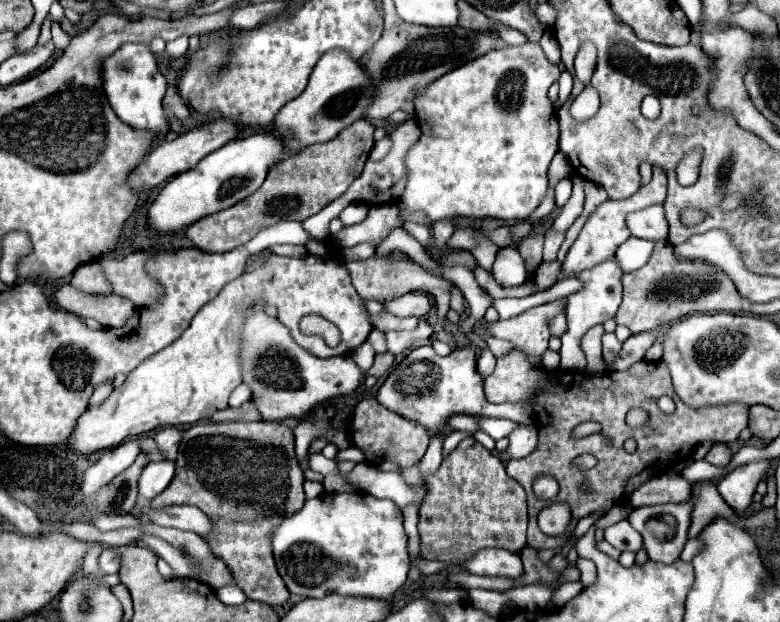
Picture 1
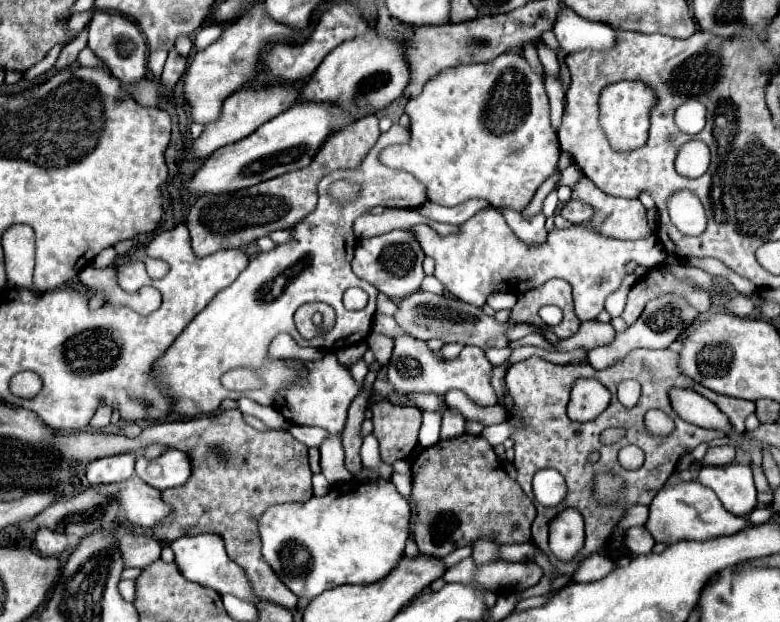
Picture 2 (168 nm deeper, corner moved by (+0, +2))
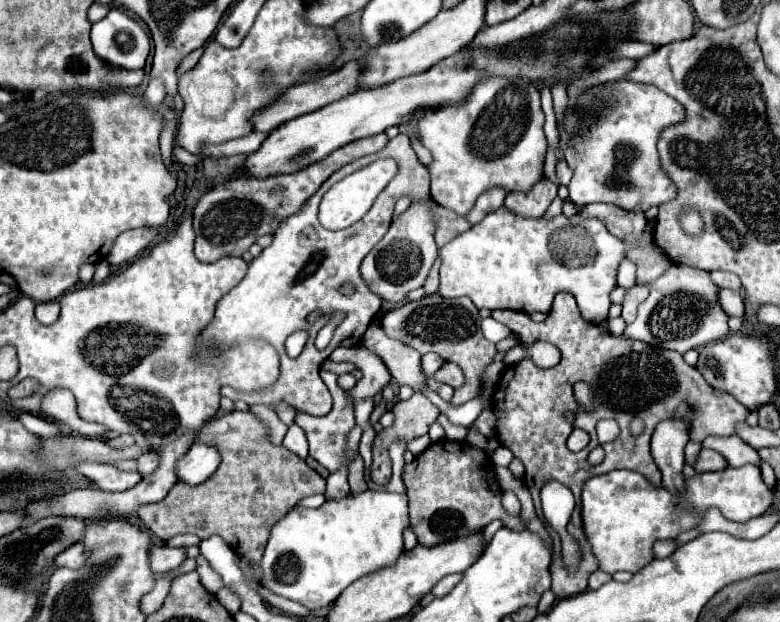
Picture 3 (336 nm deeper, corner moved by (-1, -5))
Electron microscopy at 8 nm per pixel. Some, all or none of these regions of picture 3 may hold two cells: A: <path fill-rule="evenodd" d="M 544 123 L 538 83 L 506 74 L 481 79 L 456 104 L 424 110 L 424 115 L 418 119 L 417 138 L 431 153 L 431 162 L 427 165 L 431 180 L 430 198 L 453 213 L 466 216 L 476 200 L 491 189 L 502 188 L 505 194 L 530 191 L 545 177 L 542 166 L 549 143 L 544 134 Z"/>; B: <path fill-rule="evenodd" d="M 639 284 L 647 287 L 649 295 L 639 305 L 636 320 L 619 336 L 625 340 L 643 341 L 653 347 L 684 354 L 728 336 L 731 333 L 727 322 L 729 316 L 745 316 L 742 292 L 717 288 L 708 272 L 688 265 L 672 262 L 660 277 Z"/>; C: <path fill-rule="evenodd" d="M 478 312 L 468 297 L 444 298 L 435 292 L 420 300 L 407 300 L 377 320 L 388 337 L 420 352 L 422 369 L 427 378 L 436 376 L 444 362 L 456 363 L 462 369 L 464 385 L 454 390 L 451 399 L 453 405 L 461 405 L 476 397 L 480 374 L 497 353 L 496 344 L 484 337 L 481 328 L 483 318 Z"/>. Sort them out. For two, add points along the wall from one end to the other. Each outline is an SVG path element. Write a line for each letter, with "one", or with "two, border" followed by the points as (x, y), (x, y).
A: one
B: two, border (717, 288), (716, 302), (729, 315)
C: two, border (421, 356), (425, 352), (433, 351), (444, 361)

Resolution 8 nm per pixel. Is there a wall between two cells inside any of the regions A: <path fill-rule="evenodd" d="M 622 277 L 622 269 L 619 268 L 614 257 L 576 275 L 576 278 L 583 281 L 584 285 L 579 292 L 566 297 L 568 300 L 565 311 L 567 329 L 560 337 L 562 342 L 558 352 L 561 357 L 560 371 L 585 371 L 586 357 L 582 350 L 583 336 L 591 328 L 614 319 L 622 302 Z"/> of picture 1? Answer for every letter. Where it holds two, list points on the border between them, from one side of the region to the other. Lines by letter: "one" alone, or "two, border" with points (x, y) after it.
A: one

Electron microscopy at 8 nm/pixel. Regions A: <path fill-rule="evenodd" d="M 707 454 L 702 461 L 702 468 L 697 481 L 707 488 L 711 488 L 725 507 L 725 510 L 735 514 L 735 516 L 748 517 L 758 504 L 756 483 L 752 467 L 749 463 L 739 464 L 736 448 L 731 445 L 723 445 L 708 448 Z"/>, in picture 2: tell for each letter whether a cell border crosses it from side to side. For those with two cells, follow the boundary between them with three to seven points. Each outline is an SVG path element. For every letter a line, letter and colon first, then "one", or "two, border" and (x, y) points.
A: two, border (737, 461), (718, 466), (702, 465)

